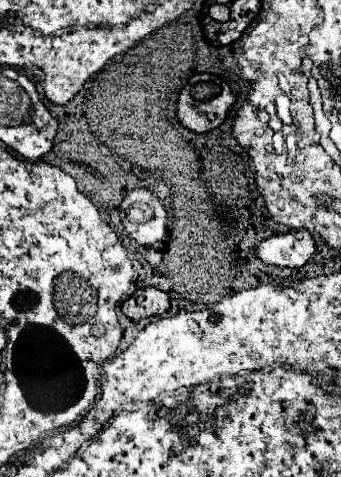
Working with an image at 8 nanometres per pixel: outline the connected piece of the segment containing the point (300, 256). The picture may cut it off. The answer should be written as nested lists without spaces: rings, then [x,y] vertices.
[[[289,231],[263,239],[255,247],[259,261],[277,267],[303,267],[315,255],[315,241],[309,231]]]

